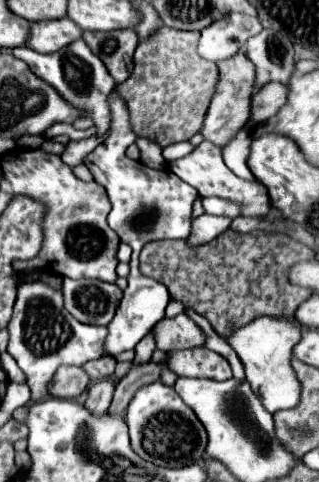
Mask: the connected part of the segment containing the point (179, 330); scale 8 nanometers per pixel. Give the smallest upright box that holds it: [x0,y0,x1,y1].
[152,313,204,353]

